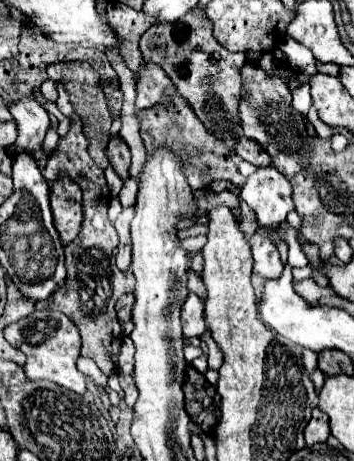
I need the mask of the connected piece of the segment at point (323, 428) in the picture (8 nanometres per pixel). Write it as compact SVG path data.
M313 409L313 417L305 427L305 441L307 445L315 443L327 443L331 431L329 431L329 417L321 409Z

